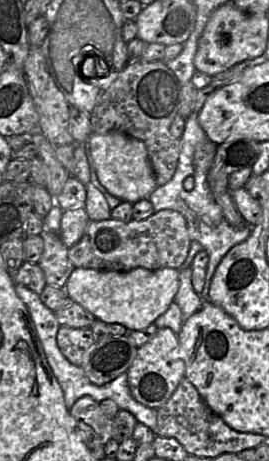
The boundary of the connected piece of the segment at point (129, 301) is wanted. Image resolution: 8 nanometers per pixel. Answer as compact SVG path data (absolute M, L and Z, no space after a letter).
M76 267L65 290L67 295L108 324L119 323L129 331L142 330L154 323L174 302L180 286L180 271L164 267L150 270L137 267L129 271Z

